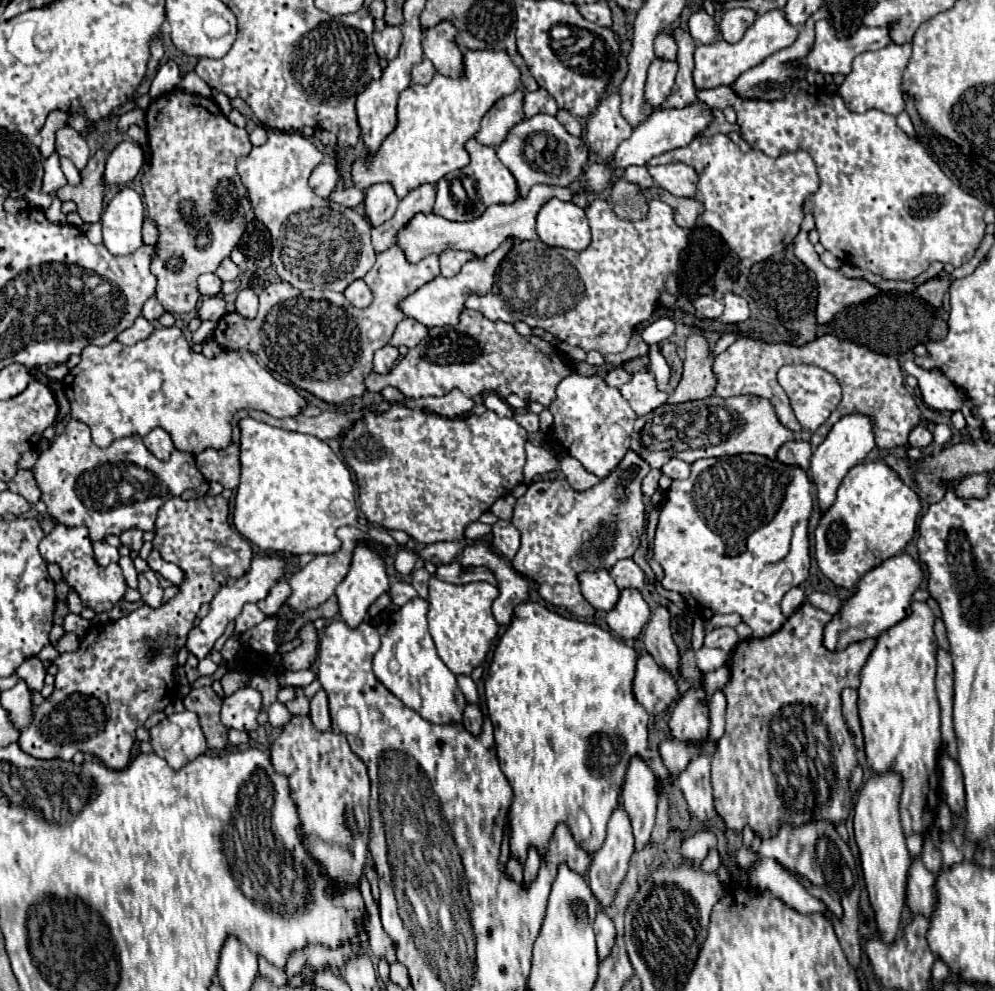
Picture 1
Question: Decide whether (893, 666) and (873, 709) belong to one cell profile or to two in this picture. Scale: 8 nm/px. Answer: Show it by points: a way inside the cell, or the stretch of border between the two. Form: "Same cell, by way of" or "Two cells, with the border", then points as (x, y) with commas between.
Same cell, by way of (884, 677), (876, 681)

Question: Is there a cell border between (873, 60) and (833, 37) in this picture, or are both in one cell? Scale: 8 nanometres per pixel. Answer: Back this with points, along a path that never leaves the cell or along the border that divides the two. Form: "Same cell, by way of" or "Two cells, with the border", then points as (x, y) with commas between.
Two cells, with the border (846, 76), (852, 71), (852, 63), (858, 55), (866, 51), (883, 49), (893, 42)

